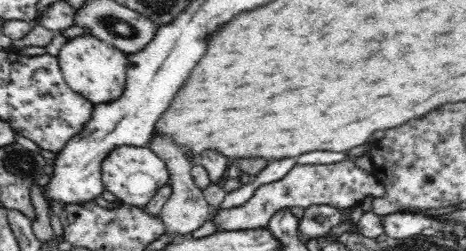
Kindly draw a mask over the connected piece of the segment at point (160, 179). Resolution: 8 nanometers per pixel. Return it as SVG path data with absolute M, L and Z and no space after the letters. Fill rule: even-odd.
M122 145L116 147L101 164L101 181L104 183L105 190L112 192L122 203L130 206L144 206L155 194L171 184L170 171L164 160L160 159L149 146L137 147Z

